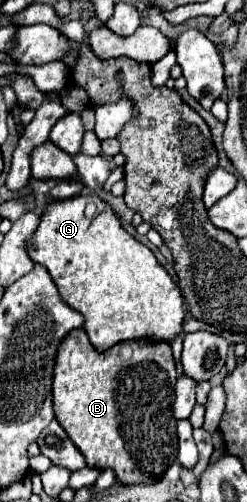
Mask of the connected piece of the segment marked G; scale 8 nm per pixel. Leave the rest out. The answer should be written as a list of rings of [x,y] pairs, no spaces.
[[[78,195],[64,201],[52,201],[40,215],[40,225],[28,239],[28,255],[32,261],[44,265],[54,279],[62,301],[84,315],[84,331],[98,351],[106,351],[112,343],[124,339],[150,337],[156,341],[170,341],[182,333],[184,299],[154,253],[134,239],[120,223],[114,209],[96,195]]]

